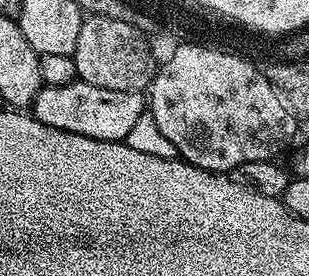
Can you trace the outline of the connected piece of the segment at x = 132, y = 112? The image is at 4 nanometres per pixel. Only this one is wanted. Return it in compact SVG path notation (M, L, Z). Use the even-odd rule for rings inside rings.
M76 81L56 87L43 86L35 98L33 114L37 121L62 131L81 133L101 141L123 141L129 129L133 129L137 117L145 114L145 99L139 93L118 92L117 89L97 88Z

